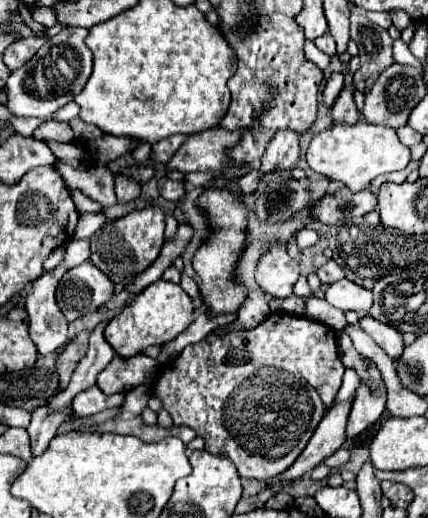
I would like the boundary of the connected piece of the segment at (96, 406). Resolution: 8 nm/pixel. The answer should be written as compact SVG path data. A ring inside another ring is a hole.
M96 385L78 393L74 399L72 399L72 411L74 415L78 417L90 417L94 413L100 413L104 409L110 409L110 407L118 407L120 403L124 401L124 395L104 395Z

